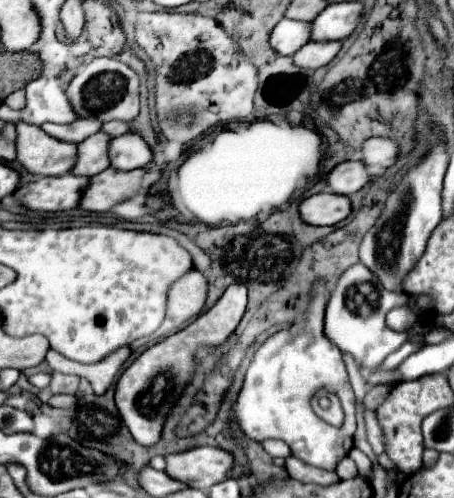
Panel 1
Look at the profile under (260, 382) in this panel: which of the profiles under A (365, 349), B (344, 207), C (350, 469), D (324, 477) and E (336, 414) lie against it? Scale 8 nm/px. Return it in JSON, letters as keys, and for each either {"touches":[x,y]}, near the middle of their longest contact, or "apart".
{"A":{"touches":[324,326]},"B":"apart","C":{"touches":[339,461]},"D":{"touches":[311,464]},"E":{"touches":[318,415]}}

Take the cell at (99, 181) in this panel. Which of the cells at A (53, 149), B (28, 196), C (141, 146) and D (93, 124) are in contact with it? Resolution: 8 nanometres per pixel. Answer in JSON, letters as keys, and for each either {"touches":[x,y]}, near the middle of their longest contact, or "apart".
{"A":"apart","B":{"touches":[82,192]},"C":{"touches":[128,170]},"D":"apart"}

